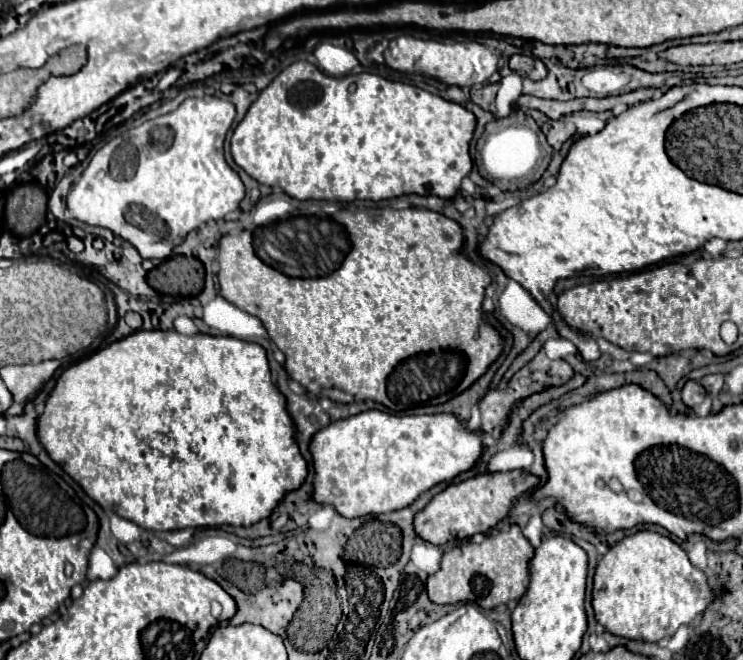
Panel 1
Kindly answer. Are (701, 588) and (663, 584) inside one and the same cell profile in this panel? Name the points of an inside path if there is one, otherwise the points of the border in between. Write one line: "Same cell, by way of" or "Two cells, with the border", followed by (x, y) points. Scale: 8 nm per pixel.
Same cell, by way of (682, 591)

